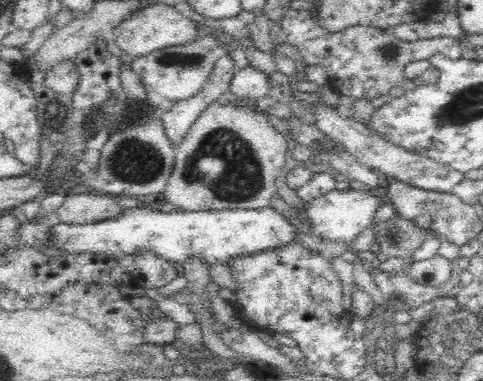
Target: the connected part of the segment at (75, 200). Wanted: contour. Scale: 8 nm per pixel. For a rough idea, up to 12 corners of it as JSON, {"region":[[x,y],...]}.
{"region":[[65,193],[60,223],[86,225],[124,213],[115,196]]}

